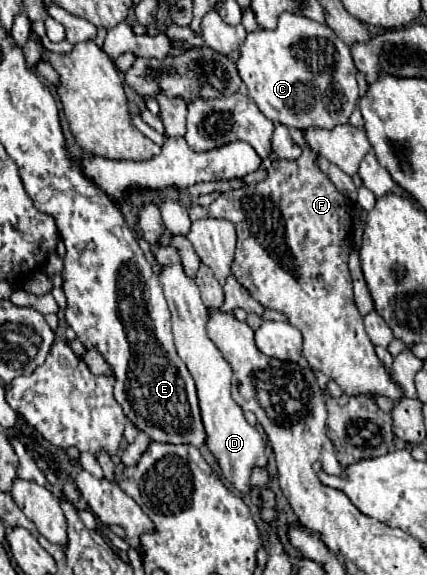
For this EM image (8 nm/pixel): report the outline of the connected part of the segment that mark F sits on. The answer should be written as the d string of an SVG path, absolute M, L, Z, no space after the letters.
M306 149L296 161L274 161L268 169L268 177L256 185L244 185L242 189L222 193L208 207L192 205L190 217L192 221L196 217L224 217L234 225L238 245L232 261L232 275L248 289L252 297L256 297L256 301L260 301L266 309L284 313L288 321L302 331L304 357L312 369L332 377L348 395L386 395L400 401L402 389L390 379L388 369L376 357L374 345L364 331L362 315L352 299L352 279L348 271L348 255L352 251L352 219L346 205L346 197L318 169L316 153Z

